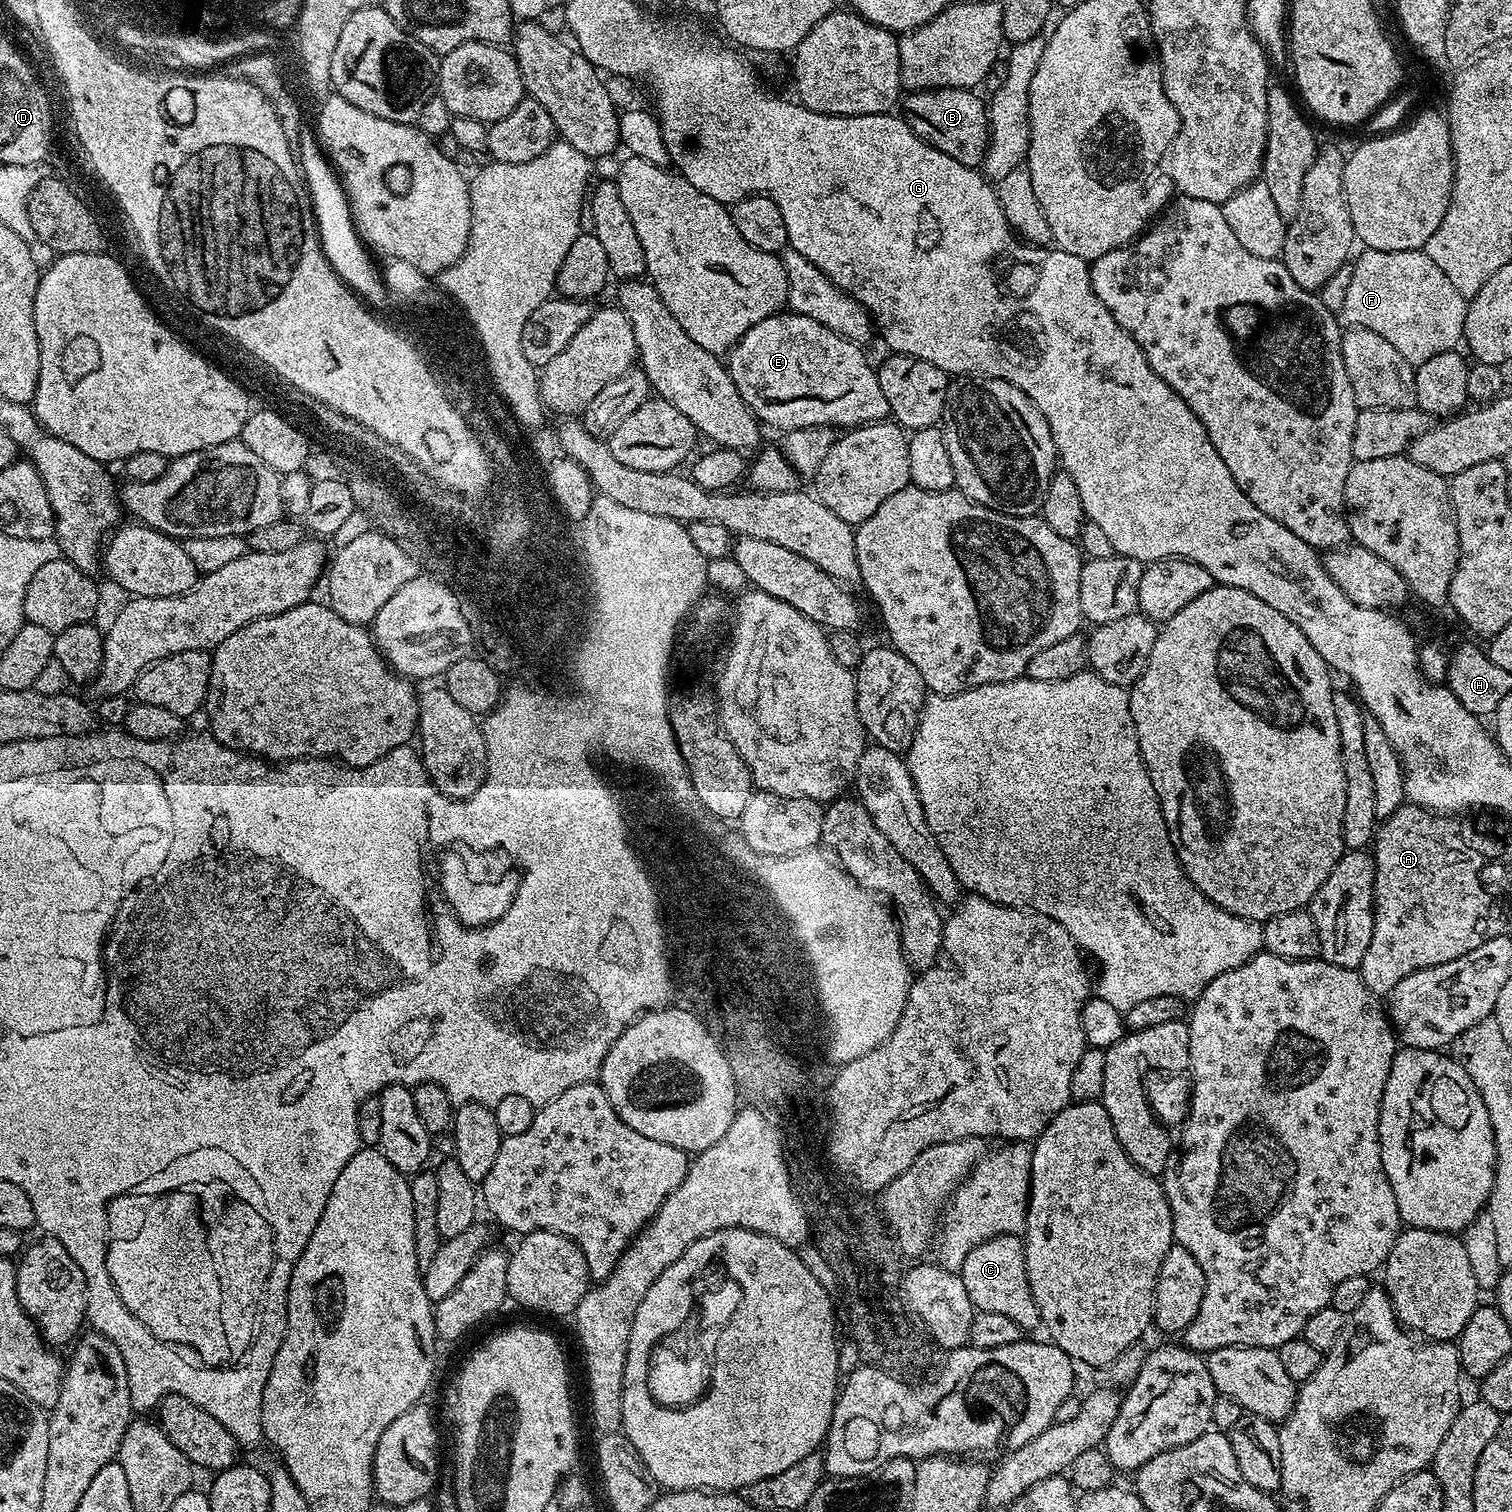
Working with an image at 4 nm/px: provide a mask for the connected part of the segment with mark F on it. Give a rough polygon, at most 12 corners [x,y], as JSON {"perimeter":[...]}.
{"perimeter":[[1363,249],[1338,311],[1413,366],[1463,341],[1467,297],[1423,249]]}

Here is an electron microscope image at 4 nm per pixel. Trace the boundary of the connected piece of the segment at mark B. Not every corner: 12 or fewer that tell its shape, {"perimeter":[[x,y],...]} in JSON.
{"perimeter":[[926,88],[903,97],[920,140],[979,169],[988,110],[979,91]]}

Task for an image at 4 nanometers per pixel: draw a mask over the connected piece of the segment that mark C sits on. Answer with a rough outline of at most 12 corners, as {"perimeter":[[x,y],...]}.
{"perimeter":[[995,1236],[958,1273],[976,1312],[1041,1327],[1024,1241]]}

